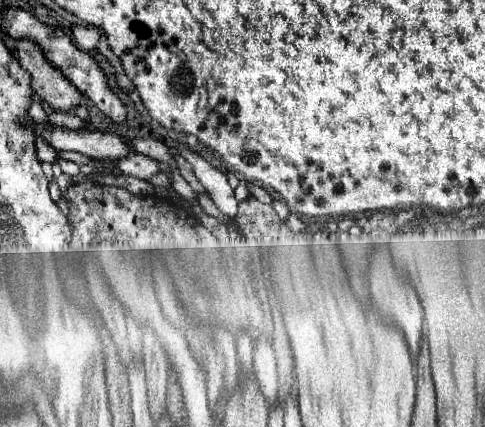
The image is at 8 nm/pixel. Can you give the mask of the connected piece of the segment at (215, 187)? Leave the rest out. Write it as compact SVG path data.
M180 149L180 155L194 167L194 173L198 181L204 185L204 189L213 200L221 213L231 218L236 216L238 201L234 194L234 189L228 183L226 173L210 165L204 157L190 149Z

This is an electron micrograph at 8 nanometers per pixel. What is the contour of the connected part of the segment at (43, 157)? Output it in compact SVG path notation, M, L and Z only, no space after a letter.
M36 139L36 141L34 141L34 147L36 147L36 157L38 157L40 161L48 161L48 163L56 163L56 161L58 161L58 159L56 159L56 149L52 149L46 141Z

